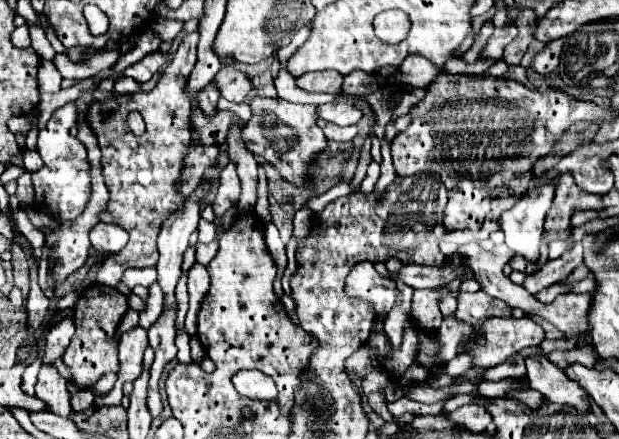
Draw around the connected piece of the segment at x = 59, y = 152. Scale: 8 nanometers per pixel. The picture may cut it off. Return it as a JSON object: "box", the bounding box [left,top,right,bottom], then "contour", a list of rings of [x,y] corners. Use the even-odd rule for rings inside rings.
{"box":[31,104,91,222],"contour":[[[73,104],[57,108],[51,120],[45,124],[45,128],[39,132],[39,140],[37,140],[37,152],[43,158],[43,168],[31,174],[31,182],[35,188],[35,208],[49,216],[55,216],[57,222],[75,220],[87,206],[91,194],[87,148],[79,138],[67,132],[67,128],[71,126],[73,126]],[[51,182],[59,182],[59,184],[53,186],[51,190]]]}

